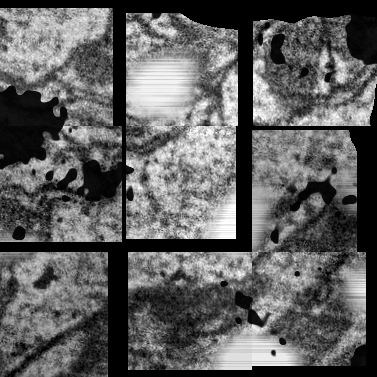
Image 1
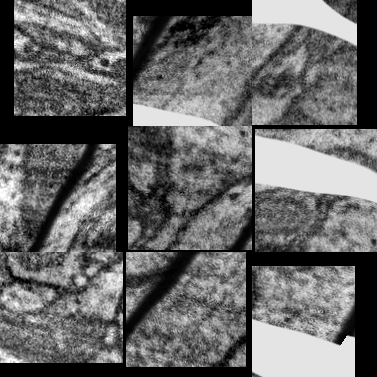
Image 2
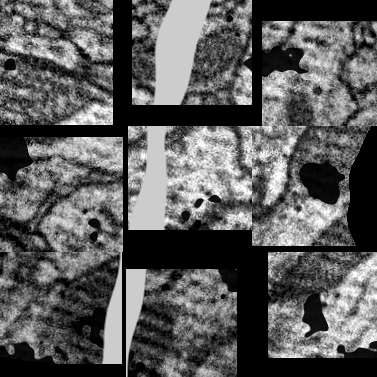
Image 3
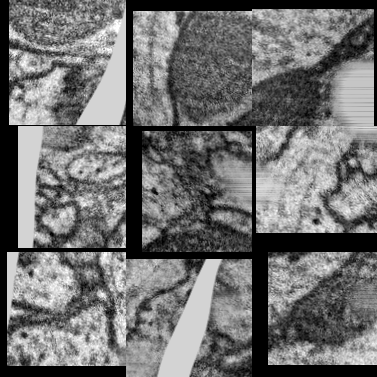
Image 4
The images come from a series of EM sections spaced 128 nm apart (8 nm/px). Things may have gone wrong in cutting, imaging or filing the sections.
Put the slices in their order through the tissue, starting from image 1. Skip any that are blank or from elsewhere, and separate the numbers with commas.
1, 2, 3, 4

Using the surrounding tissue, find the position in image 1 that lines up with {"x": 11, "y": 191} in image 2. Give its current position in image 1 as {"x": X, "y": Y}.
{"x": 261, "y": 91}

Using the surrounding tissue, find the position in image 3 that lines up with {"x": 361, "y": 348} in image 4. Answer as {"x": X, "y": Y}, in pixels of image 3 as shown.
{"x": 342, "y": 310}

